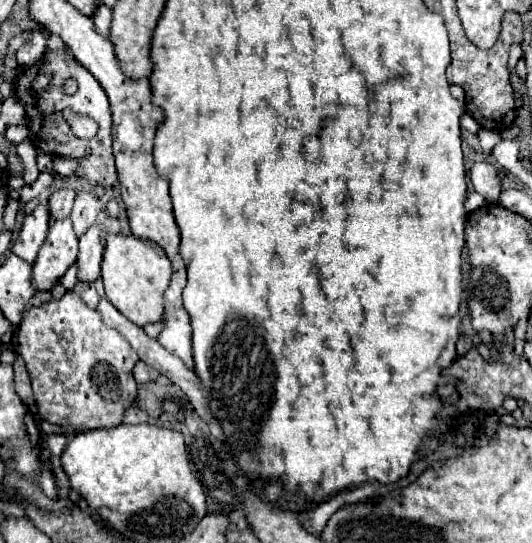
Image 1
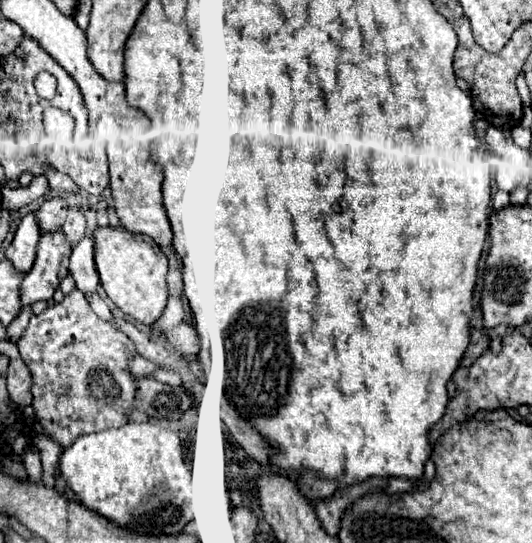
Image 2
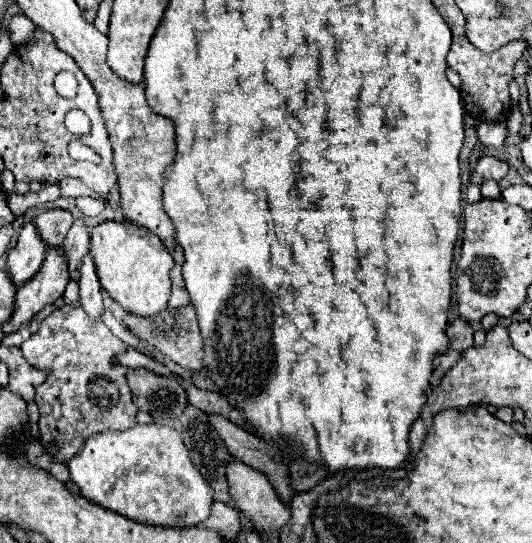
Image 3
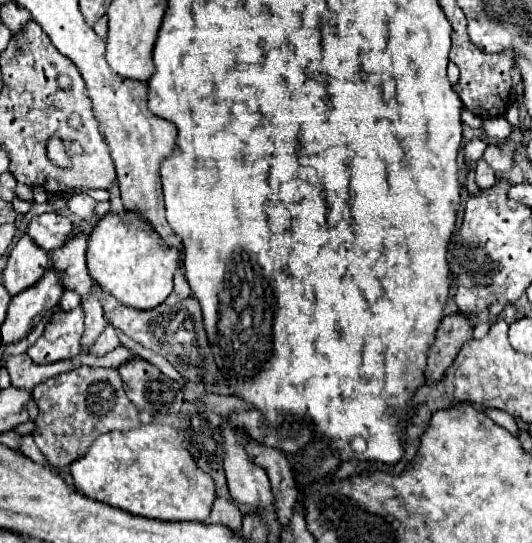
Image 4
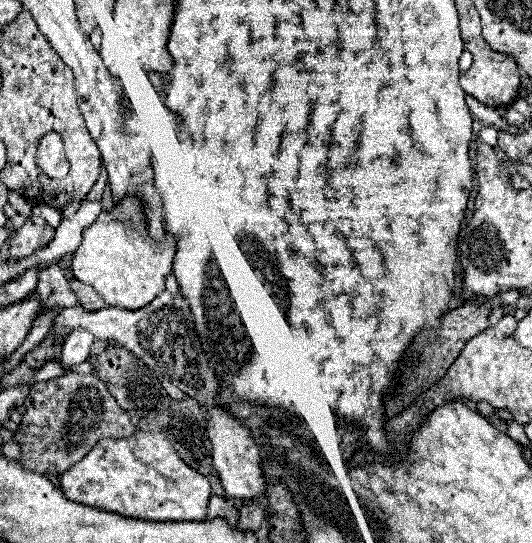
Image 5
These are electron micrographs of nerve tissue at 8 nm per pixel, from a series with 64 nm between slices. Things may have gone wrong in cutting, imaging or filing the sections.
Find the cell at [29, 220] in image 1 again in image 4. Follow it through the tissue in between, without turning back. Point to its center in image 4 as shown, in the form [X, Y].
[27, 263]

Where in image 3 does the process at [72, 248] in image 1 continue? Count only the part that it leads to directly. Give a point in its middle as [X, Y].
[51, 281]

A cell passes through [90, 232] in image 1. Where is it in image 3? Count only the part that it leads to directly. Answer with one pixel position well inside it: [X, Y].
[90, 289]

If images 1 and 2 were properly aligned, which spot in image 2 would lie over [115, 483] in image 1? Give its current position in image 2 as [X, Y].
[108, 483]

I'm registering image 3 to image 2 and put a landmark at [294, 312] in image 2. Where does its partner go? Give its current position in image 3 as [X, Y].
[277, 311]

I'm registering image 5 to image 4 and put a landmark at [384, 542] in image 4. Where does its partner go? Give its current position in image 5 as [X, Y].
[386, 541]

